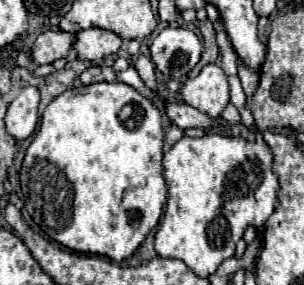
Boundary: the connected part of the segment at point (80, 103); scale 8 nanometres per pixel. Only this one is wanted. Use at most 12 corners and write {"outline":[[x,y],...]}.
{"outline":[[65,89],[19,171],[63,247],[123,261],[167,199],[163,117]]}

